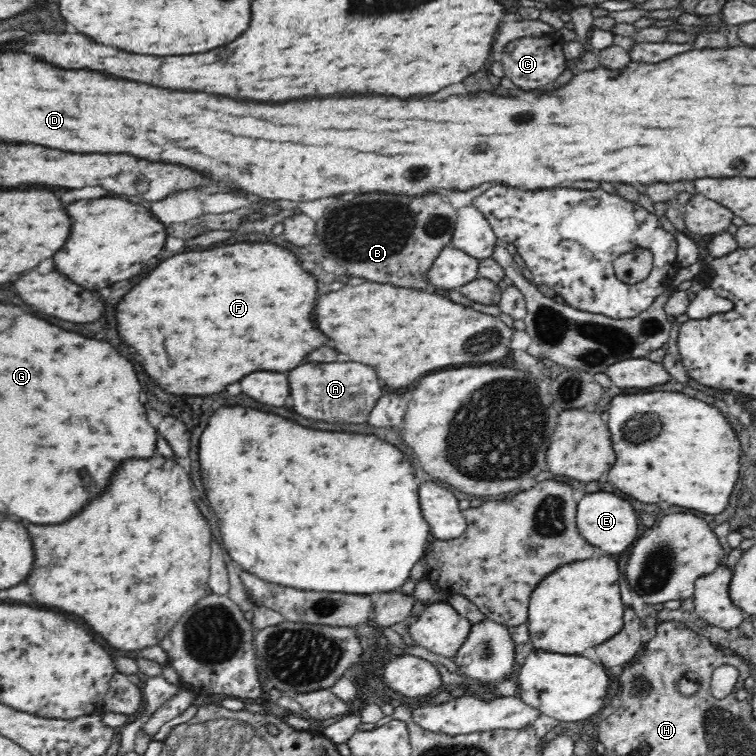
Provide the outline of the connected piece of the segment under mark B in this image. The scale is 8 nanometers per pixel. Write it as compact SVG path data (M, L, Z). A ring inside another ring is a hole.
M344 194L340 198L332 198L322 216L316 222L316 239L326 258L334 260L340 270L350 276L366 278L372 282L408 286L418 290L428 290L430 283L426 272L432 268L439 252L451 246L453 228L456 224L457 209L449 203L447 196L430 194L430 196L386 196L386 194Z

